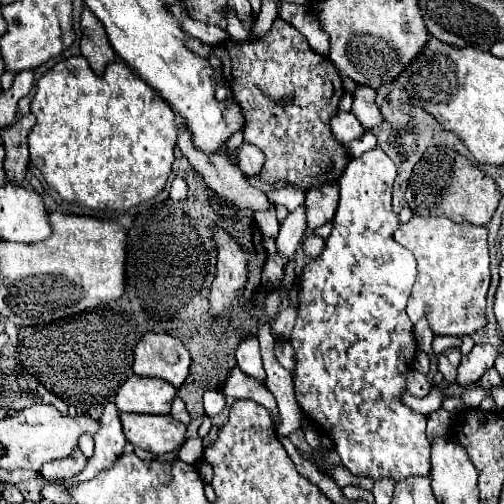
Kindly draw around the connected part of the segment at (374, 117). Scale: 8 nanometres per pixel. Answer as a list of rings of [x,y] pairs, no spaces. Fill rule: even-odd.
[[[358,86],[354,92],[354,104],[352,104],[352,114],[358,118],[358,122],[372,130],[384,122],[384,116],[380,114],[376,102],[374,102],[376,92],[368,86]]]

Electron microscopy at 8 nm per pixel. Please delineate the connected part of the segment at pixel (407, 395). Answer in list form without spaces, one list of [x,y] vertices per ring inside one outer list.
[[[434,388],[424,398],[413,396],[407,389],[403,392],[402,401],[413,410],[427,416],[431,412],[439,409],[444,400],[443,391],[440,388]]]

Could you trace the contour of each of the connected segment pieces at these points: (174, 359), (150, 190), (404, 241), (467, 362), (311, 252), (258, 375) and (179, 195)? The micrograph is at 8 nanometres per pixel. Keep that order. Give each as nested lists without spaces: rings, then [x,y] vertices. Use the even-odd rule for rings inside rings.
[[[146,332],[134,350],[132,368],[138,376],[156,376],[180,388],[190,374],[190,354],[178,338]]]
[[[88,8],[82,10],[80,26],[82,56],[58,62],[36,82],[36,94],[30,102],[30,110],[38,122],[28,136],[30,160],[42,172],[48,186],[54,188],[66,202],[92,210],[128,210],[162,192],[174,162],[178,134],[176,114],[154,88],[150,88],[136,72],[132,72],[132,68],[120,60],[112,62],[116,52],[108,44],[102,22]]]
[[[414,216],[410,222],[398,226],[394,238],[414,254],[418,264],[418,276],[406,306],[408,318],[414,324],[426,318],[436,336],[470,336],[476,330],[484,330],[488,324],[486,292],[490,286],[488,230],[468,222],[456,224],[440,216]]]
[[[476,344],[468,356],[462,356],[462,364],[458,366],[456,382],[460,386],[468,386],[468,384],[478,382],[486,370],[494,368],[496,358],[498,358],[498,348],[496,346]]]
[[[308,234],[302,242],[302,248],[304,248],[304,254],[310,256],[310,258],[316,258],[320,256],[320,252],[324,250],[324,238],[316,236],[316,234]]]
[[[248,336],[242,340],[242,344],[236,350],[236,360],[238,360],[238,368],[256,380],[266,382],[266,372],[262,366],[262,358],[260,358],[260,346],[258,346],[258,338],[256,336]]]
[[[176,176],[174,182],[172,182],[172,188],[170,188],[170,198],[172,198],[172,200],[184,200],[186,194],[188,194],[188,184],[186,184],[186,180]]]

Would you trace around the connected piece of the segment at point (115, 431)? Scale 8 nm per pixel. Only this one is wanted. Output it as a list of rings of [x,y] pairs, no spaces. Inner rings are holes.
[[[114,404],[104,406],[104,414],[100,418],[100,432],[94,438],[94,456],[88,460],[86,468],[72,480],[66,480],[66,486],[76,486],[84,480],[92,480],[100,470],[114,464],[114,460],[124,452],[124,432],[118,408]]]

